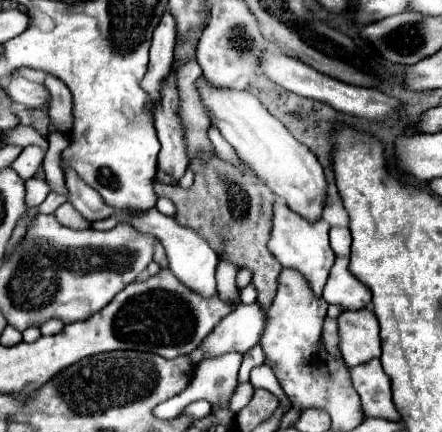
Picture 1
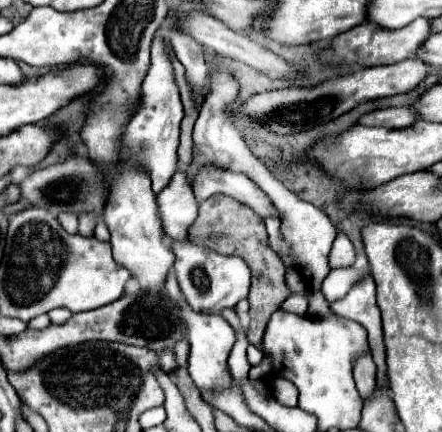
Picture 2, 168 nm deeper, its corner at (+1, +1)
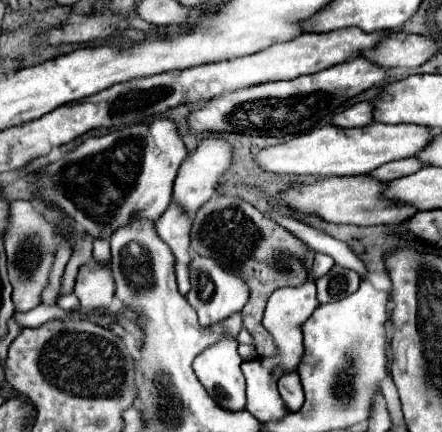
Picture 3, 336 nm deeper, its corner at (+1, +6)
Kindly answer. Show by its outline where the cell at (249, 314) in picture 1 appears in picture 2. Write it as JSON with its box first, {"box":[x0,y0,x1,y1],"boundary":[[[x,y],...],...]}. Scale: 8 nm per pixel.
{"box":[165,268,235,391],"boundary":[[[172,268],[165,282],[165,290],[168,297],[171,297],[179,311],[181,311],[181,319],[187,327],[187,339],[189,343],[193,343],[191,353],[189,353],[189,375],[195,381],[195,385],[201,391],[217,391],[217,389],[227,389],[231,385],[231,373],[229,373],[229,365],[227,365],[227,357],[233,349],[235,343],[235,331],[233,327],[221,317],[221,315],[201,315],[201,313],[193,313],[193,309],[189,309],[187,301],[185,301],[174,269]]]}

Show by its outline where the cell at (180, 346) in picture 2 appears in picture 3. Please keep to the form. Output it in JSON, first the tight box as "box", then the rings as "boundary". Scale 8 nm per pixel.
{"box":[155,200,193,296],"boundary":[[[171,200],[171,206],[161,214],[161,218],[157,220],[155,228],[159,238],[171,248],[171,252],[175,254],[175,272],[177,272],[177,284],[179,284],[179,292],[183,296],[187,296],[189,292],[189,260],[191,260],[191,252],[189,252],[189,228],[191,228],[193,218],[183,212],[183,208]]]}

